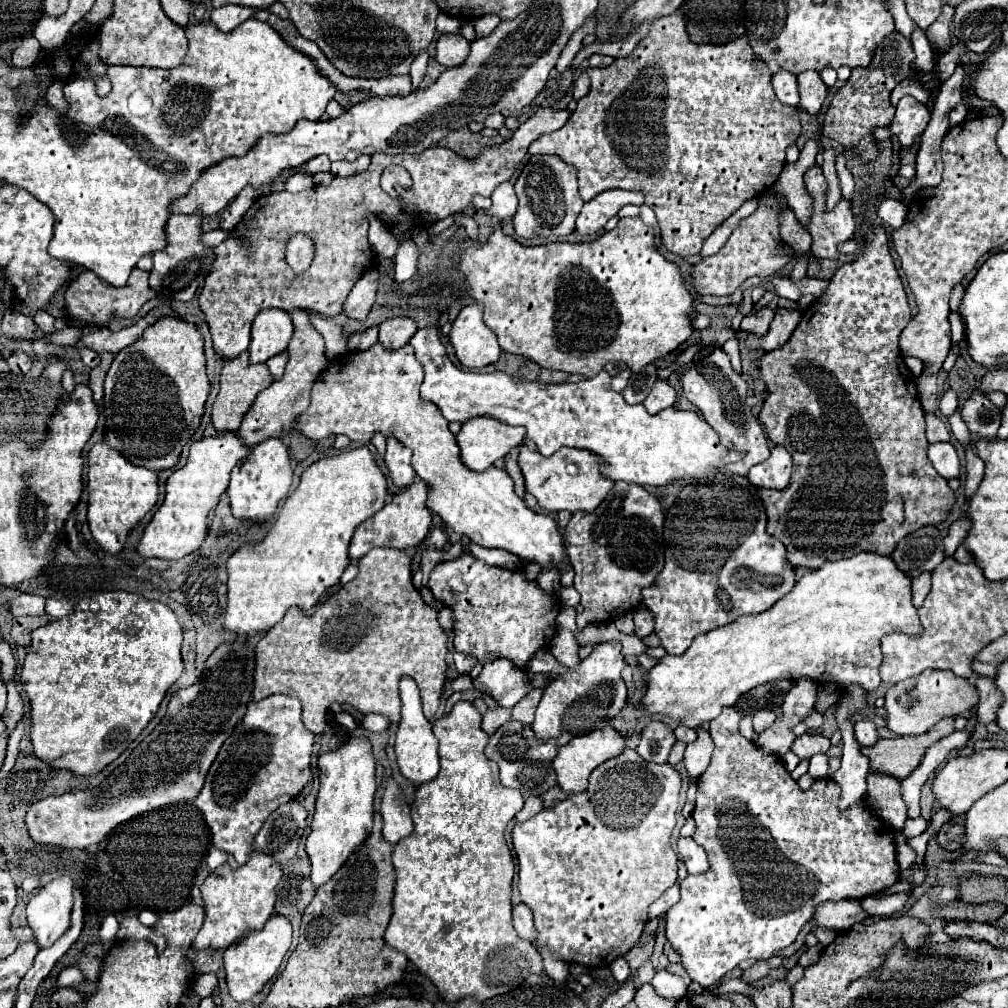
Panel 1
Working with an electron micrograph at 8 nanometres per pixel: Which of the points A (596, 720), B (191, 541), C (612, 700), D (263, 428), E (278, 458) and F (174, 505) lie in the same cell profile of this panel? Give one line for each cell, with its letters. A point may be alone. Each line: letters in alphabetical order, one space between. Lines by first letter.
A C
B F
D
E

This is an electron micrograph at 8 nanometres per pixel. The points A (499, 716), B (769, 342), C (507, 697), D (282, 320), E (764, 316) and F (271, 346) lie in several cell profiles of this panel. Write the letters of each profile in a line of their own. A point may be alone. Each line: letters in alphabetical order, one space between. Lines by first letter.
A
B
C
D F
E

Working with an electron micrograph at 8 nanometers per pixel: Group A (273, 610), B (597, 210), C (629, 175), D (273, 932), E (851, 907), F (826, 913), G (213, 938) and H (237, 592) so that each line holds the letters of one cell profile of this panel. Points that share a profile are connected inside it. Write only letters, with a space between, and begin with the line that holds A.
A H
B
C
D
E F
G

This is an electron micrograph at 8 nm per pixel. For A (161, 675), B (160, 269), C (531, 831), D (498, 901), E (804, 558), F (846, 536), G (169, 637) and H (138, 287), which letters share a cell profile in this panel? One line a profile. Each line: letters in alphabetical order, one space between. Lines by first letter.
A G
B
C
D
E F
H

